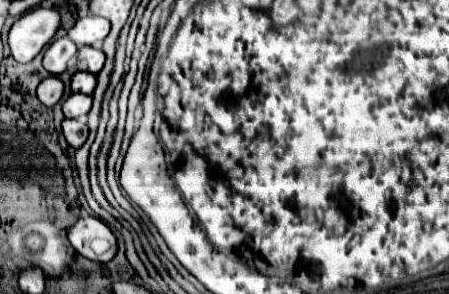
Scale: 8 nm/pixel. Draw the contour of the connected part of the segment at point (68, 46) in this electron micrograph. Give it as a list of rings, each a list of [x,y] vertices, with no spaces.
[[[60,37],[60,39],[52,41],[52,43],[48,45],[48,49],[44,51],[44,61],[42,61],[42,65],[44,65],[44,69],[46,69],[48,73],[60,75],[60,73],[66,69],[68,61],[74,59],[76,51],[78,51],[78,47],[76,47],[68,37]]]

